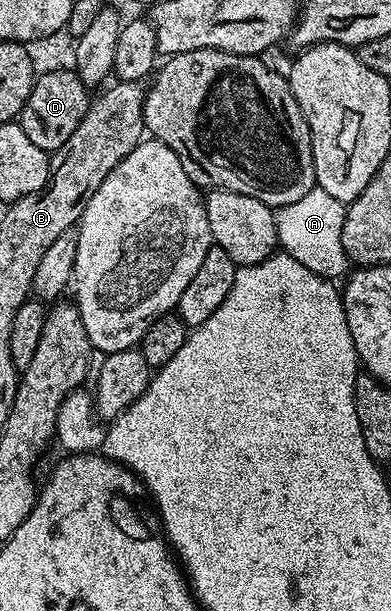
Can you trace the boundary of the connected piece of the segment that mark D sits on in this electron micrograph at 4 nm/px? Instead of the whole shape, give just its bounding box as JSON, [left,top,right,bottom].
[20,70,92,154]

